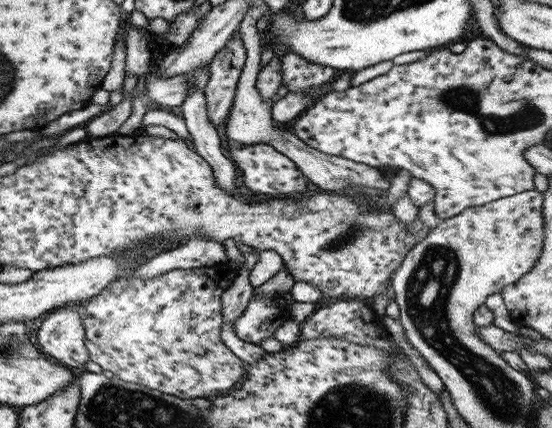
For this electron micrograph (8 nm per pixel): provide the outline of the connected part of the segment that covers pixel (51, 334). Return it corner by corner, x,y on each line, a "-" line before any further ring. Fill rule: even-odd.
83,303
67,304
53,310
36,330
38,352
55,364
77,368
89,359
83,345
84,328
79,316

